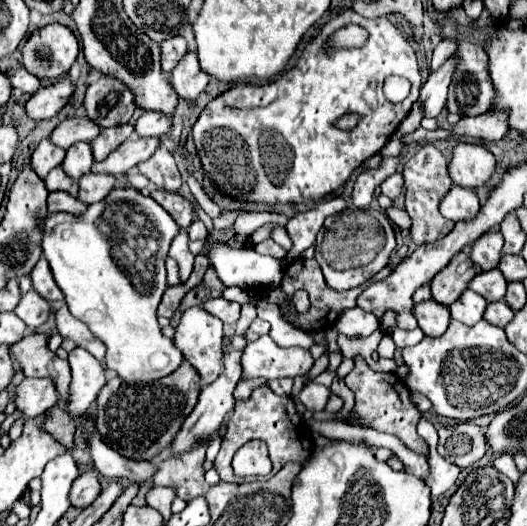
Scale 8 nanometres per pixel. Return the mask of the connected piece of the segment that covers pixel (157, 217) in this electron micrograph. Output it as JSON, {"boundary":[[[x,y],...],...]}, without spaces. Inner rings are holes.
{"boundary":[[[114,188],[112,194],[98,204],[90,204],[82,216],[50,214],[44,218],[42,250],[50,262],[54,280],[62,288],[70,312],[86,322],[90,332],[106,344],[106,368],[114,370],[124,382],[152,382],[164,378],[184,360],[174,342],[162,334],[156,318],[156,308],[166,290],[164,260],[178,230],[180,226],[154,198],[144,196],[134,188]]]}

